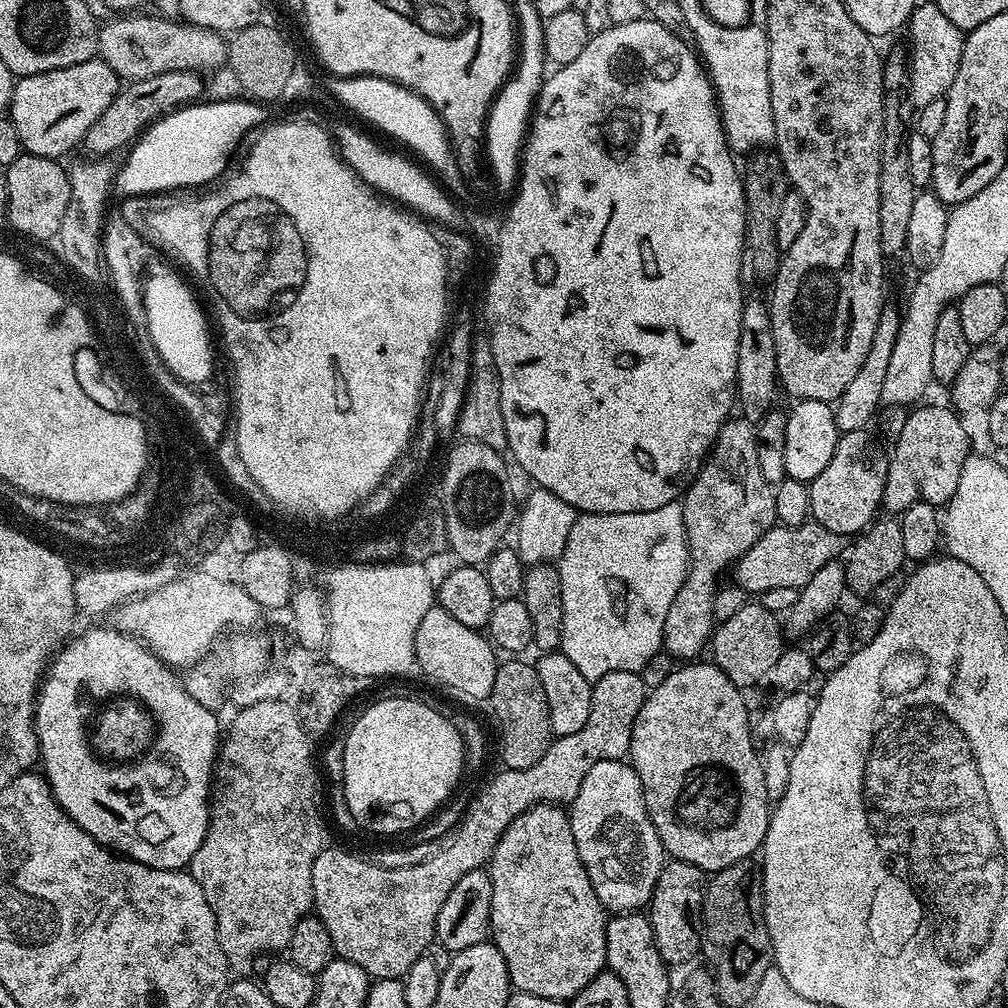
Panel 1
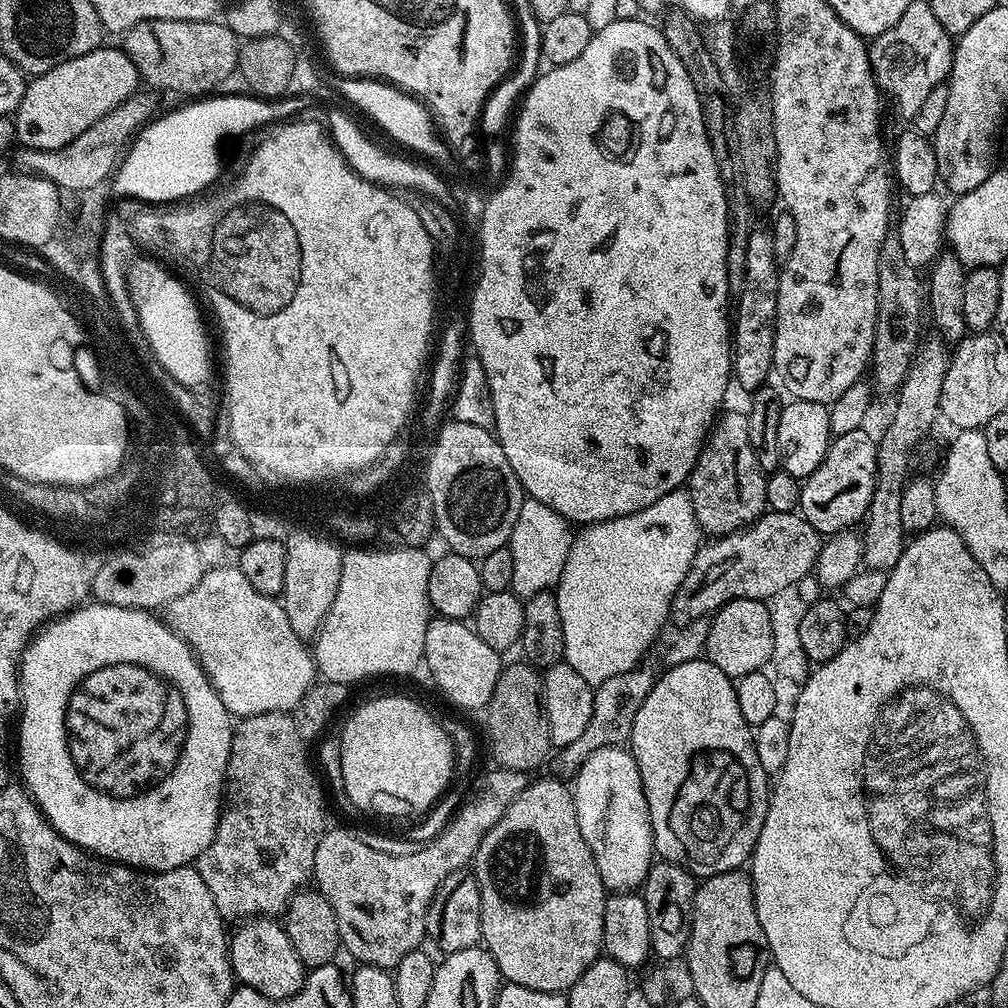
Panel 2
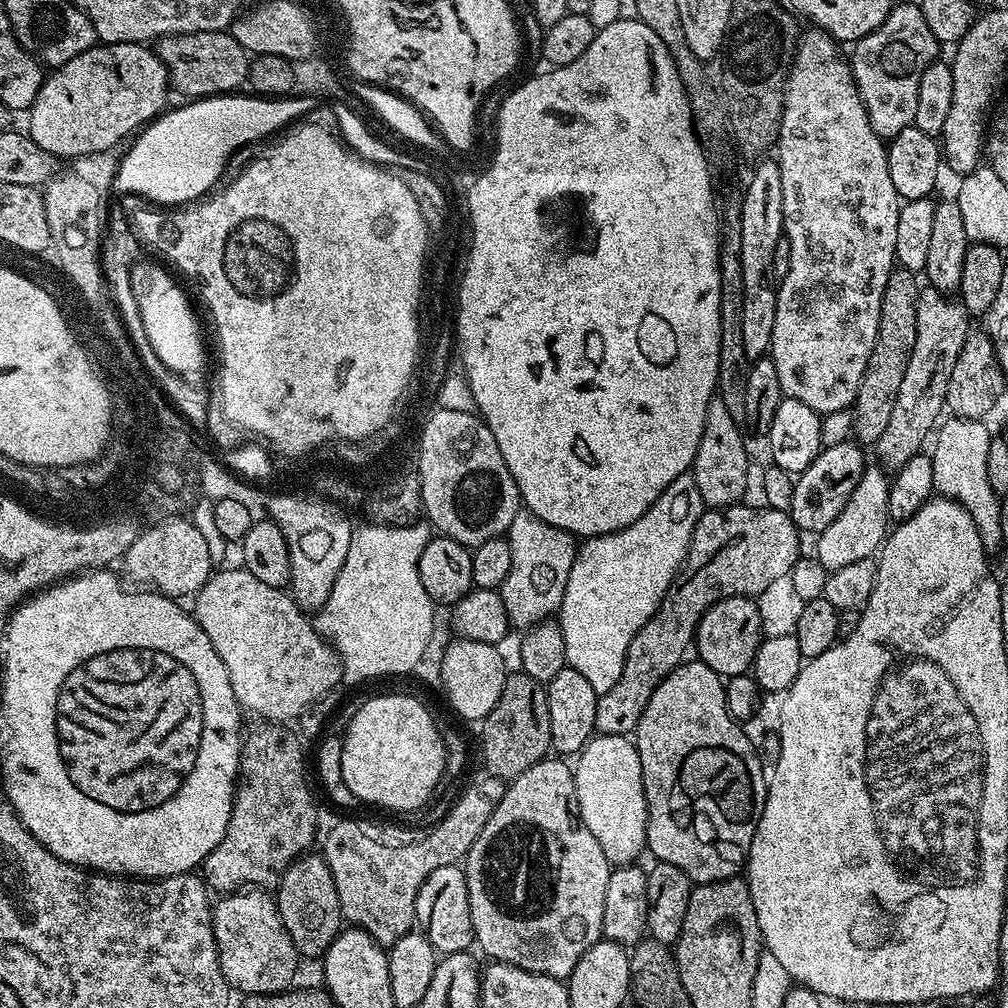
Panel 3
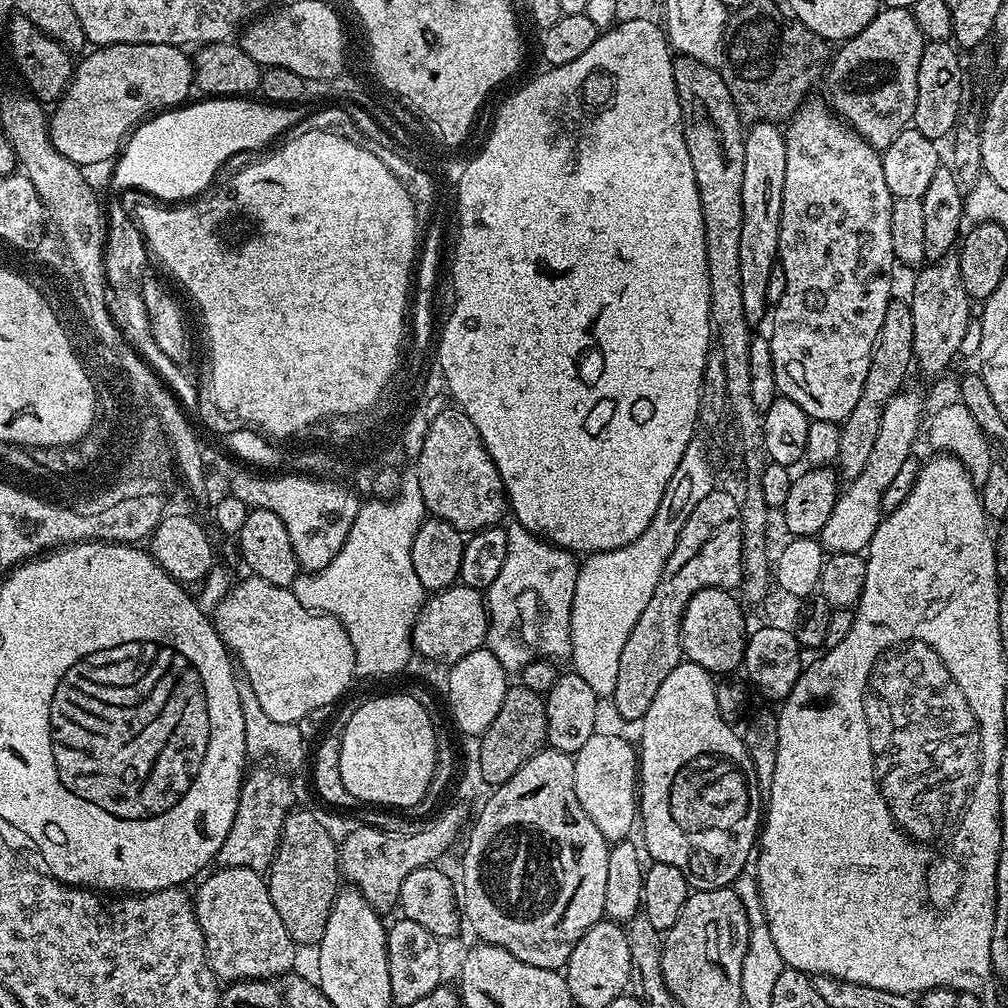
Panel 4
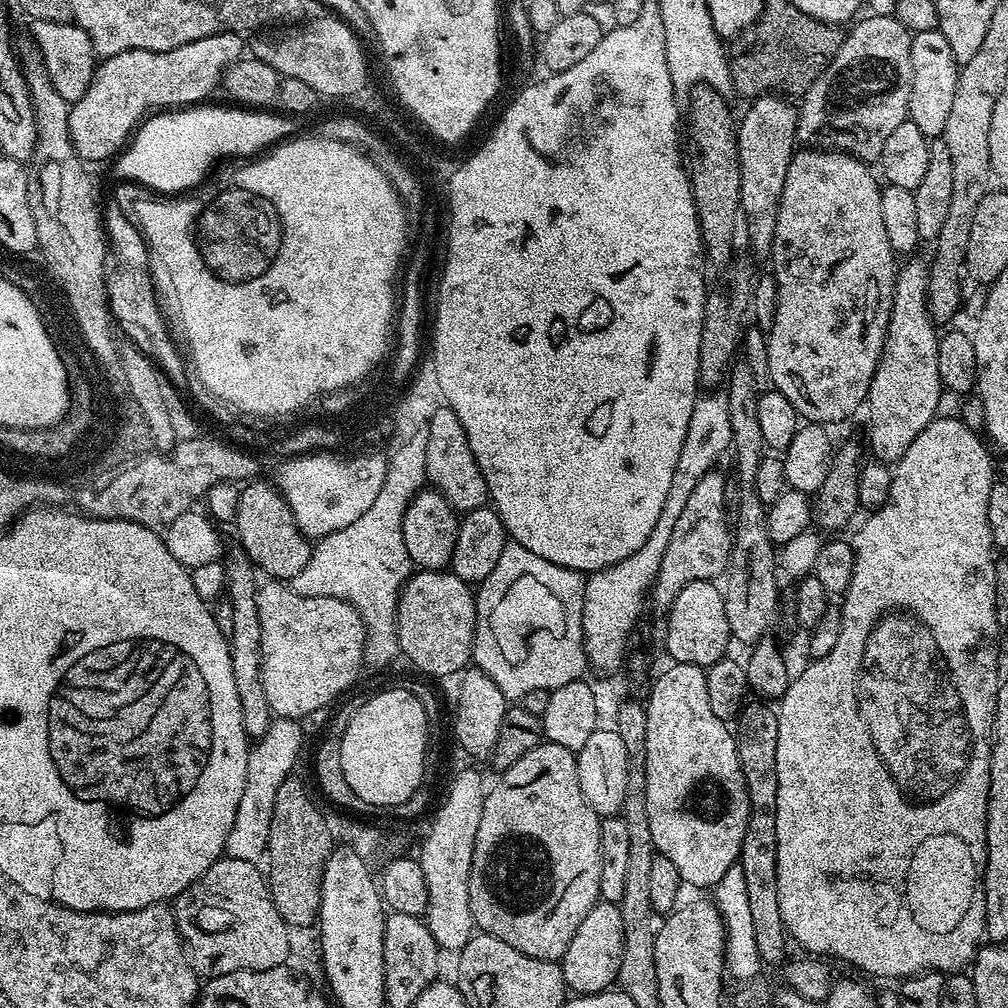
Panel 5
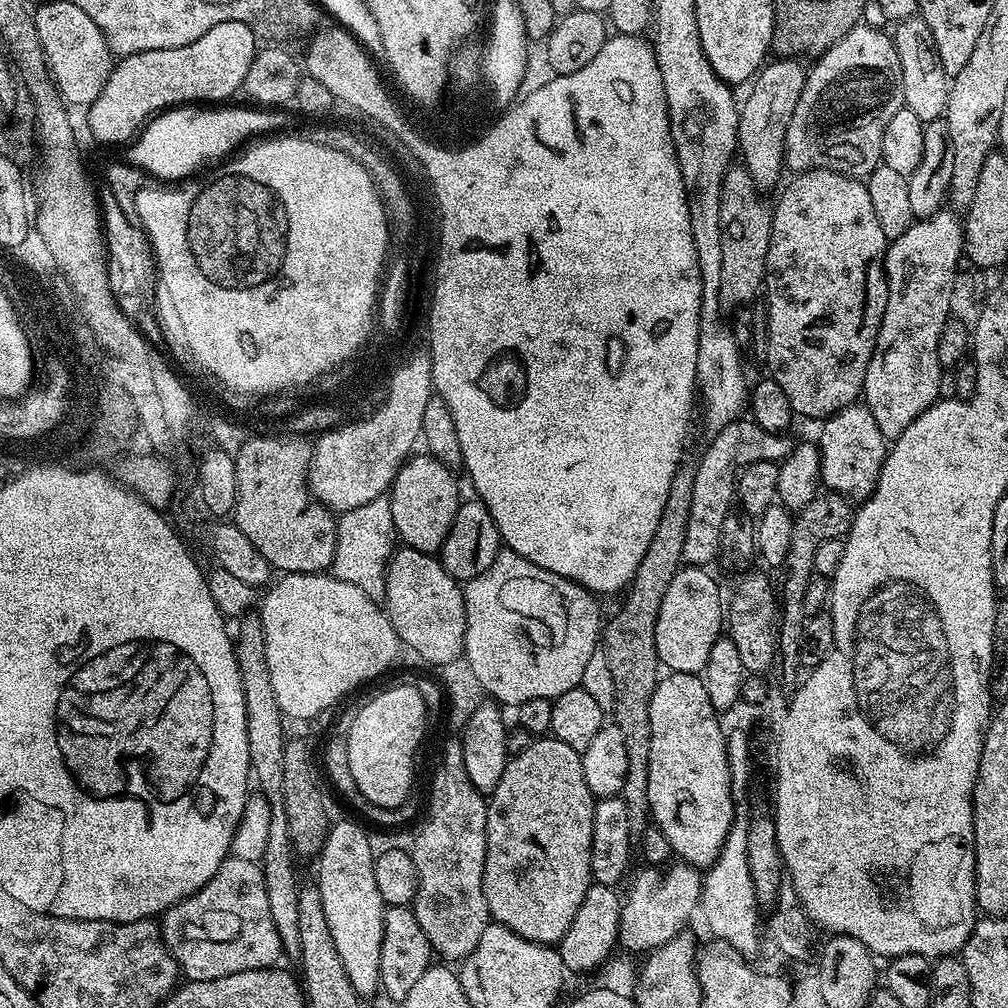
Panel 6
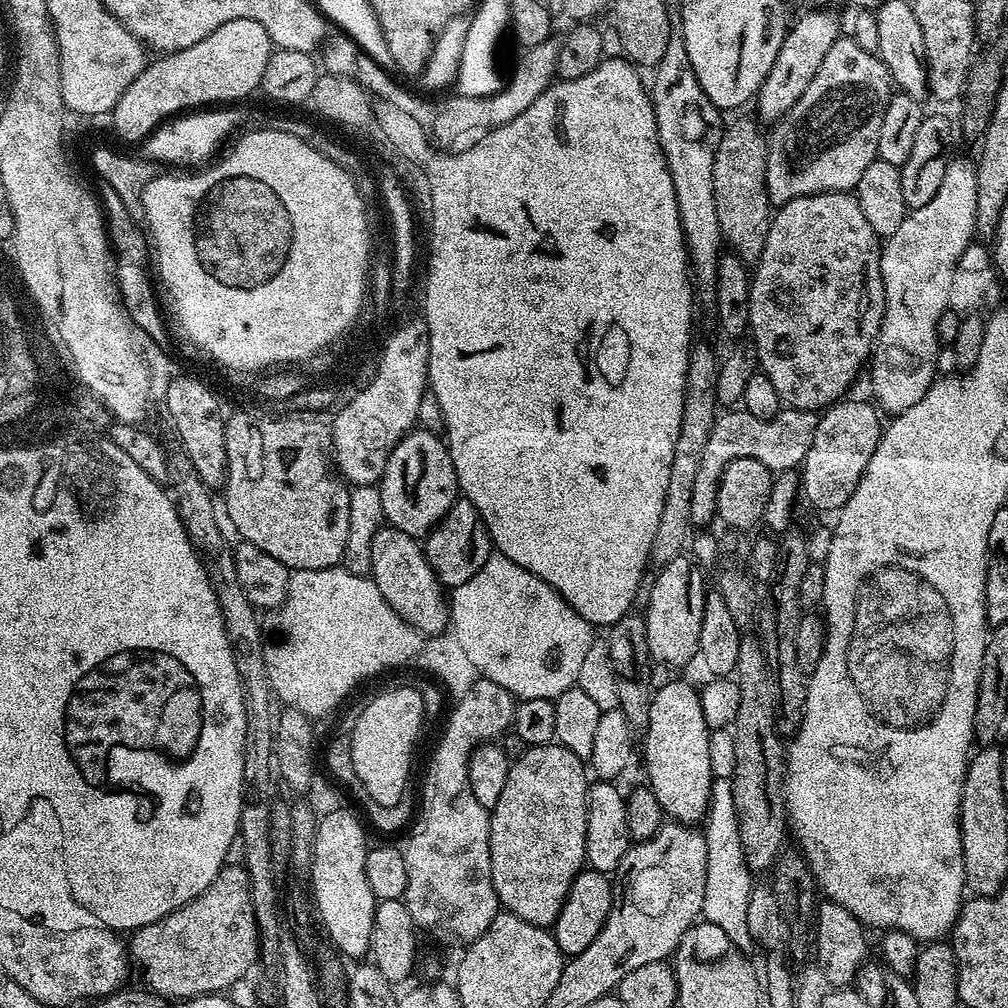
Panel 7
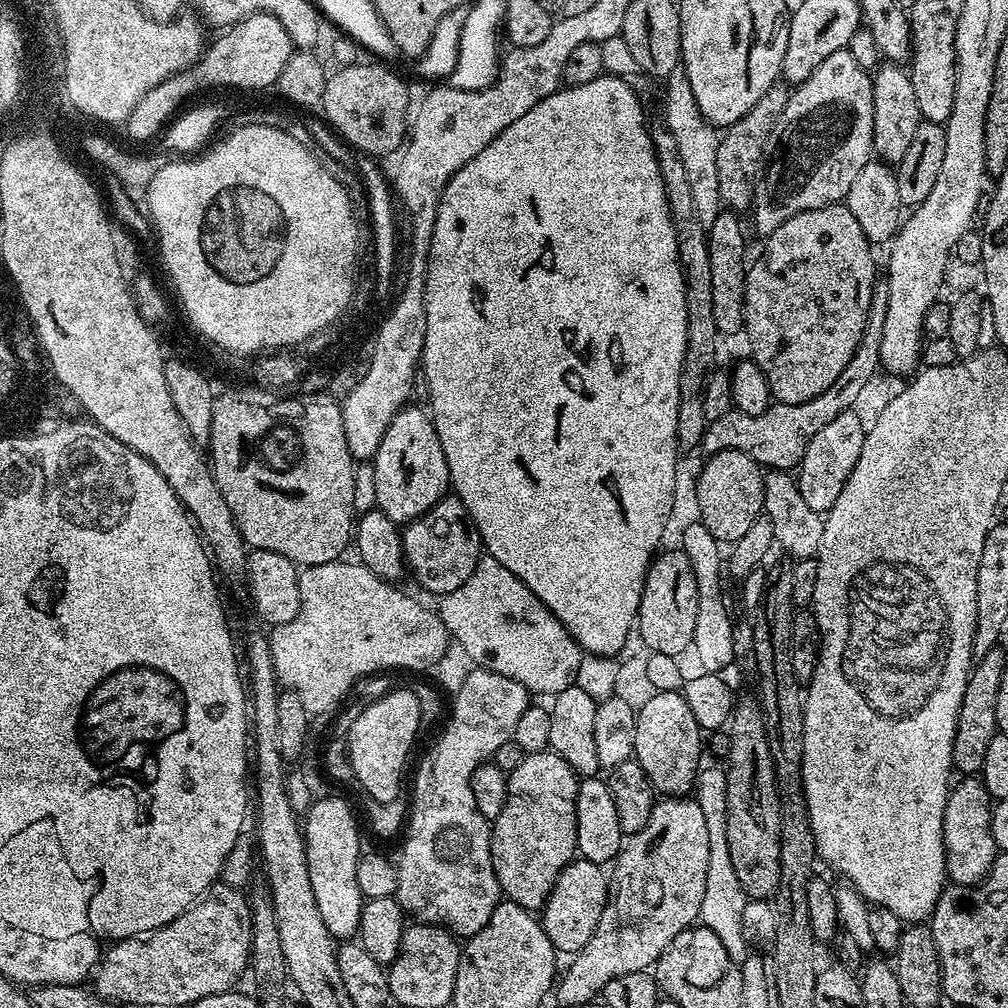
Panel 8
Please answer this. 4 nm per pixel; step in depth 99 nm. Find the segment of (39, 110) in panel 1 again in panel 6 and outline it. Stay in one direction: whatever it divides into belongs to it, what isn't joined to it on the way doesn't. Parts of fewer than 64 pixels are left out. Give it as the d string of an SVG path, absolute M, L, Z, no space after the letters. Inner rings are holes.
M221 22L214 26L214 30L202 34L198 42L190 42L190 46L178 46L178 50L146 50L123 57L113 67L106 86L102 86L102 94L98 94L93 104L87 105L88 128L92 131L93 138L100 144L127 145L153 116L169 108L188 106L193 102L227 101L224 100L227 96L239 93L244 87L246 70L250 70L250 62L254 62L258 51L256 39L258 40L256 29L248 24Z

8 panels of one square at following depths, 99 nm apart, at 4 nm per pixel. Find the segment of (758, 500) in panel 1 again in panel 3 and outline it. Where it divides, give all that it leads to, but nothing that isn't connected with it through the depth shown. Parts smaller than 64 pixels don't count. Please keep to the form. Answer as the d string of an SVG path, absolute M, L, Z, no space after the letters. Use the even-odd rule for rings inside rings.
M713 398L708 403L702 438L698 442L696 457L692 460L690 469L690 474L698 482L698 490L709 509L731 508L733 504L741 503L745 499L744 491L748 488L748 452L744 449L745 433L738 420L736 425L731 410L723 402L725 403L723 399Z

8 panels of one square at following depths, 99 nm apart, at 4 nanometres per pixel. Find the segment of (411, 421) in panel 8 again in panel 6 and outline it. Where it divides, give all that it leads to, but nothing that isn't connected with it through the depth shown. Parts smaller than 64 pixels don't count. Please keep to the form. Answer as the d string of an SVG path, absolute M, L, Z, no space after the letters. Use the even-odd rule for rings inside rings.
M429 454L409 456L398 470L392 480L388 501L390 514L394 514L397 537L407 547L436 554L446 542L446 534L450 534L450 526L462 503L460 484L454 473L451 467Z

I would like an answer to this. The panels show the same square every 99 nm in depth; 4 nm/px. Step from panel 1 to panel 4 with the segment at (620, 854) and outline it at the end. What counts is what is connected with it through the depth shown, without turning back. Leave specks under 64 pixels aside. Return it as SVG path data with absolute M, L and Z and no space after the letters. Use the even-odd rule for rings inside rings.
M597 730L593 736L586 738L586 746L574 753L574 790L578 794L578 802L582 802L582 810L602 830L605 840L615 842L627 840L633 835L632 827L638 824L638 752L628 740L615 736L612 732Z

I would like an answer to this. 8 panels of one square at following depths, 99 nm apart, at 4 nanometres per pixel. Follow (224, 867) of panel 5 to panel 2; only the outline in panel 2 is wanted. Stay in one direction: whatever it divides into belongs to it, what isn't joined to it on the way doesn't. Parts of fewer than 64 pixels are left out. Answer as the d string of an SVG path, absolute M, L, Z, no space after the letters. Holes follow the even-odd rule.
M249 918L239 925L236 933L231 933L228 960L232 963L233 977L243 987L258 990L266 998L285 1000L290 998L304 985L306 969L304 963L298 958L298 954L290 946L290 938L284 933L283 923L272 918Z

